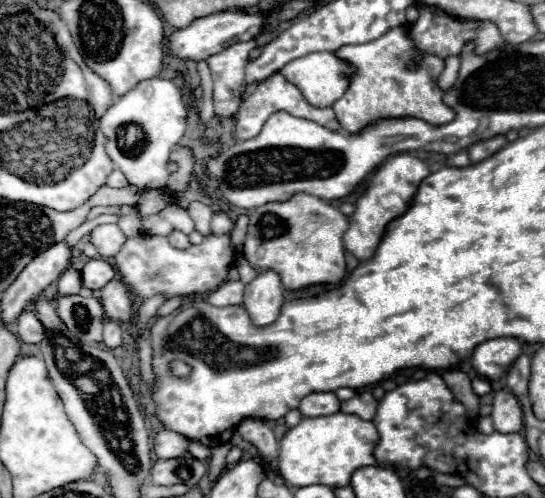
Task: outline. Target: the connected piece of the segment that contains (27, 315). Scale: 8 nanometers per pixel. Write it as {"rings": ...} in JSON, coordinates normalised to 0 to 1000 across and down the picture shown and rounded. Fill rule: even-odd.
{"rings":[[[42,627],[31,643],[31,671],[42,687],[75,691],[75,683],[83,679],[83,655],[61,627]]]}

